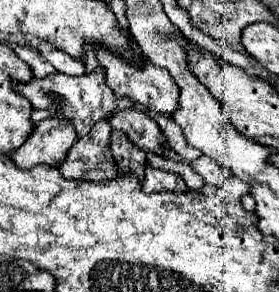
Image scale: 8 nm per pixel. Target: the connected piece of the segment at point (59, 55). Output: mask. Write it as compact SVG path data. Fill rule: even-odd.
M41 44L37 50L39 50L39 54L43 54L43 58L47 62L51 62L55 66L57 72L67 74L67 76L83 76L83 72L85 72L83 62L67 56L65 52L59 52L57 48L51 48L51 44Z

